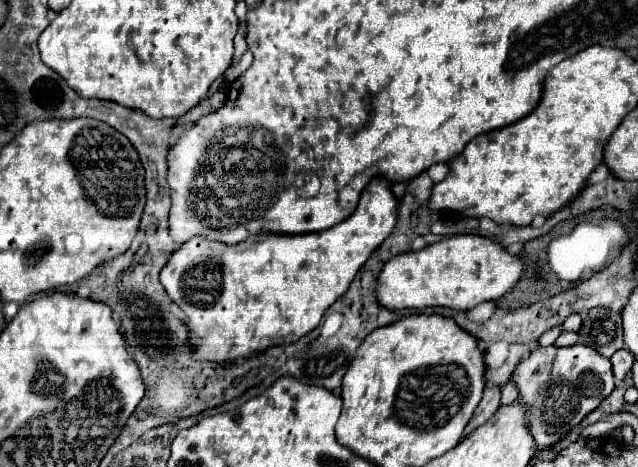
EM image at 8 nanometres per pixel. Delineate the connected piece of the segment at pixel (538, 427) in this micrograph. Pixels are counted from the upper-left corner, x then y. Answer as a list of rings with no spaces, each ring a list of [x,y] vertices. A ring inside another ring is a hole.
[[[579,343],[571,347],[535,347],[529,357],[519,361],[511,379],[519,389],[515,401],[525,405],[525,423],[535,439],[535,449],[553,447],[615,389],[611,361]]]

